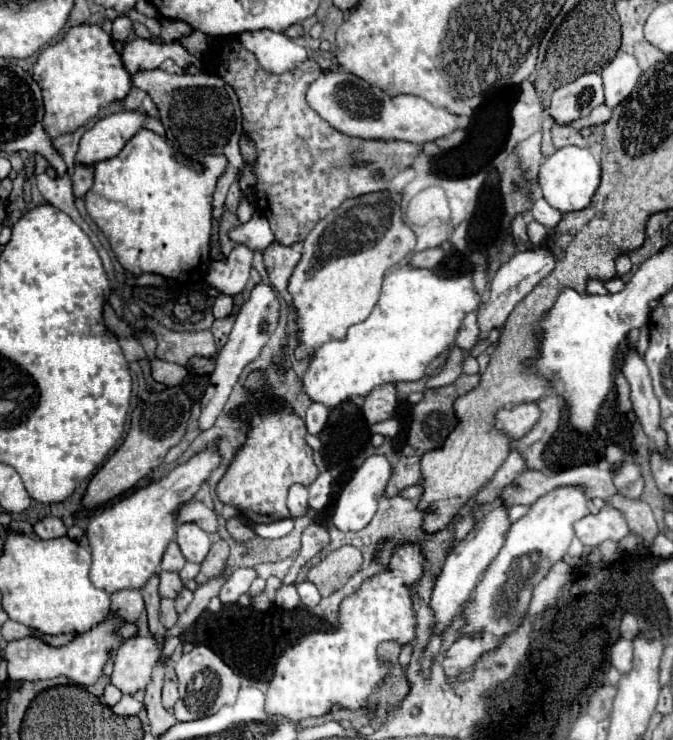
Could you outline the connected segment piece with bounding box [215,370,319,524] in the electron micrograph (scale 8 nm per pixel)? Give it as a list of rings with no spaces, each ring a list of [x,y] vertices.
[[[253,370],[243,388],[249,390],[253,398],[261,398],[263,402],[255,406],[245,444],[235,452],[235,458],[219,480],[215,492],[223,504],[237,508],[247,520],[255,524],[269,524],[273,520],[289,518],[289,508],[285,504],[289,486],[295,482],[309,486],[319,472],[313,462],[313,450],[305,444],[305,420],[293,412],[289,402],[269,400],[269,386],[265,384],[263,372]]]

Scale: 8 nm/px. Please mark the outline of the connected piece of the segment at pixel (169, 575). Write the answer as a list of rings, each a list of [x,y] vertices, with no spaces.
[[[161,572],[159,574],[159,596],[163,598],[177,598],[183,588],[183,580],[177,572]]]

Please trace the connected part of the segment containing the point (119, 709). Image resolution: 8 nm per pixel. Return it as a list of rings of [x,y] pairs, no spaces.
[[[123,696],[119,704],[113,706],[113,712],[119,716],[135,716],[143,710],[143,702],[137,702],[133,696]]]

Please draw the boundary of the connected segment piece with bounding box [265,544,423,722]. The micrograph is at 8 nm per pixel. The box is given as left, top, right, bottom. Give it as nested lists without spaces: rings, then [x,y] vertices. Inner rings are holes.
[[[397,546],[389,568],[361,584],[361,588],[341,602],[339,628],[331,632],[305,634],[295,646],[287,648],[275,666],[275,676],[267,690],[265,710],[283,714],[297,722],[309,716],[323,716],[333,704],[349,710],[367,706],[371,690],[389,676],[391,664],[377,660],[377,646],[383,640],[407,644],[415,636],[415,612],[411,608],[411,584],[423,574],[419,546]]]

